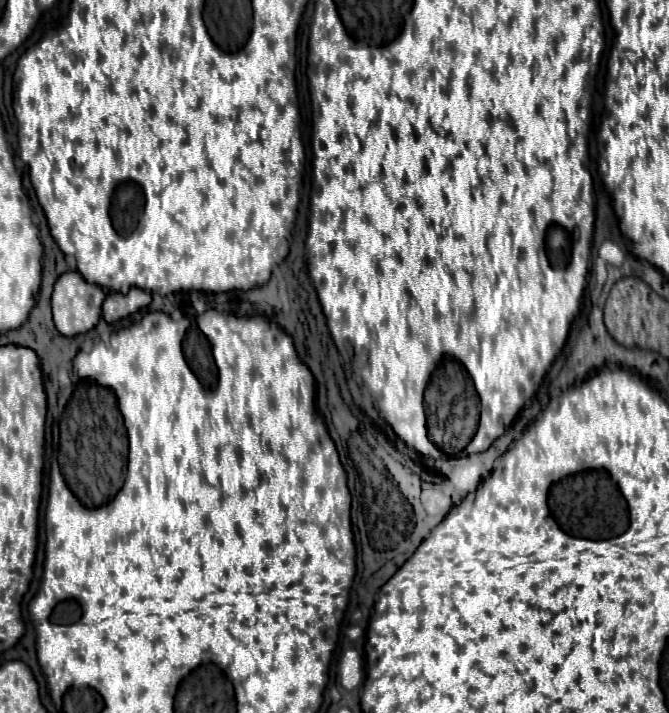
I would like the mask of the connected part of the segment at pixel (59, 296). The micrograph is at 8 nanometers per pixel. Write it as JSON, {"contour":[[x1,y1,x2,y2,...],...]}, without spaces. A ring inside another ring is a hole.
{"contour":[[63,273,53,291,53,319,59,333,73,337,95,327,101,317,103,299,103,289,87,283,81,273]]}

